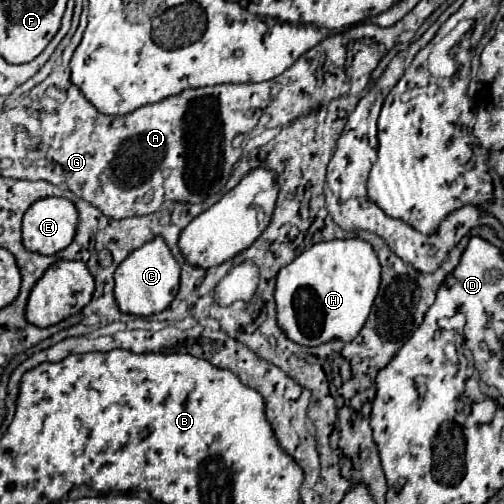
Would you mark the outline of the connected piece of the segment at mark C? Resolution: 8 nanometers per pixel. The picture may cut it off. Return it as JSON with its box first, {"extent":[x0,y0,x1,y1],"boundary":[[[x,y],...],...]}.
{"extent":[115,236,179,316],"boundary":[[[161,236],[131,252],[115,270],[115,300],[123,314],[151,316],[163,312],[179,290],[179,264]]]}

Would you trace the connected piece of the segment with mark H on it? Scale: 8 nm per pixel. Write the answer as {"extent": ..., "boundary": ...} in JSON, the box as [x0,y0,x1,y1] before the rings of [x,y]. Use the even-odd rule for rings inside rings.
{"extent":[277,238,381,346],"boundary":[[[349,238],[313,244],[277,274],[277,324],[289,340],[301,346],[319,346],[333,338],[349,342],[363,328],[379,282],[381,266],[369,242]]]}

